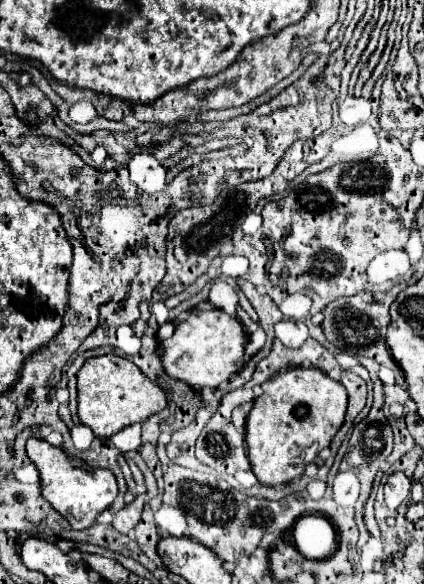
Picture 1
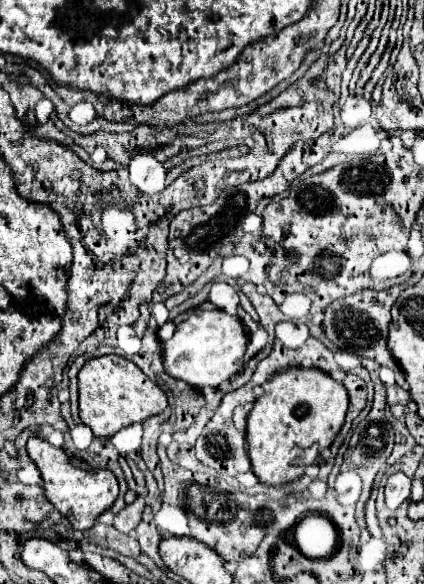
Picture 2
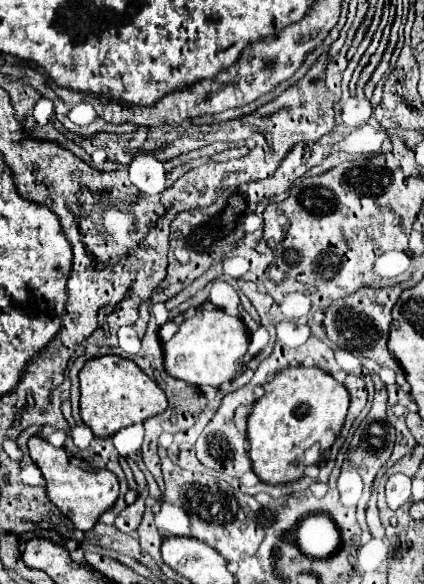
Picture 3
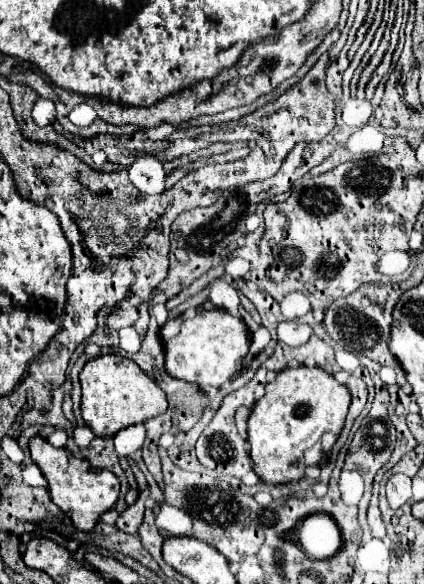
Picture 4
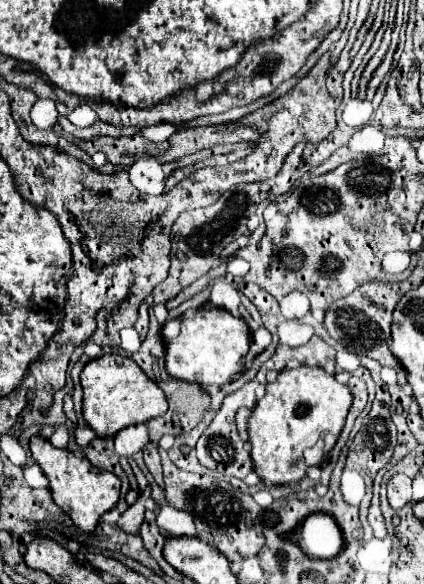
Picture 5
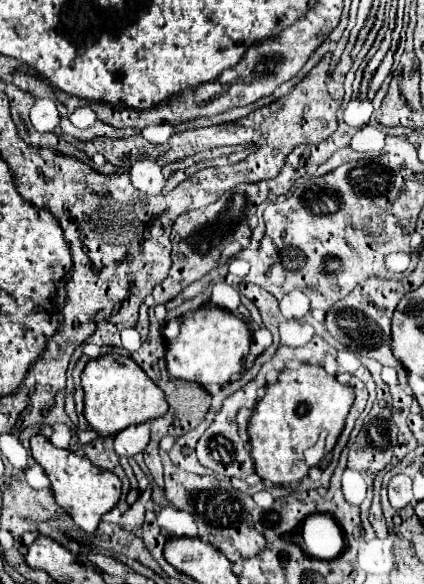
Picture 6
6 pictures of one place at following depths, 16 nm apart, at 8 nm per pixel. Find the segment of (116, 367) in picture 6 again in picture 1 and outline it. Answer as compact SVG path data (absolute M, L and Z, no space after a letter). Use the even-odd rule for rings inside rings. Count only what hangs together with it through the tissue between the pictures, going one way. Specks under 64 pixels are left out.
M106 354L88 358L76 374L78 378L78 418L82 424L90 426L98 438L110 438L120 428L134 422L144 422L148 416L166 408L164 390L148 380L140 368L130 360Z

